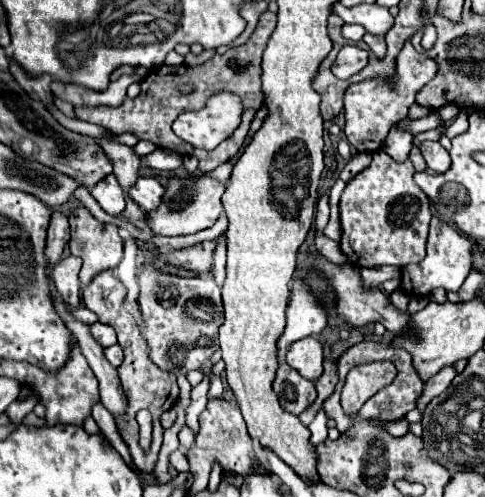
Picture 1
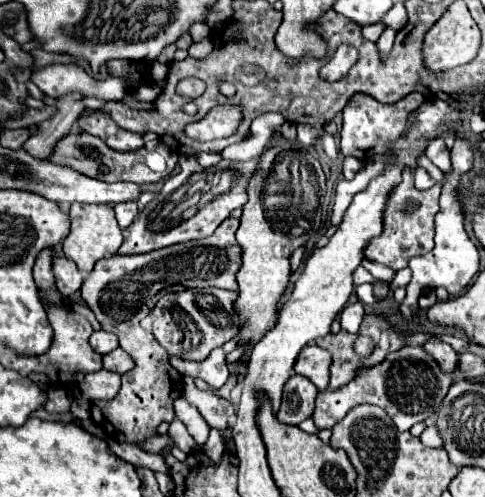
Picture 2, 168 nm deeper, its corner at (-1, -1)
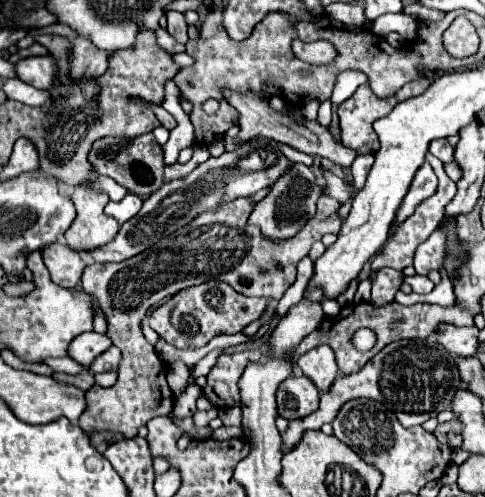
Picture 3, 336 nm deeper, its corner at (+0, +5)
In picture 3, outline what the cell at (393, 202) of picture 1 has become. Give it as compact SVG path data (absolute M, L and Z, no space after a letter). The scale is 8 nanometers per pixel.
M429 156L427 162L429 162L429 164L433 166L433 170L435 170L435 174L437 174L437 178L439 178L439 186L437 186L435 194L429 196L427 200L423 200L407 220L399 222L399 224L393 228L393 232L391 232L391 236L387 238L387 242L383 244L381 252L375 254L373 260L371 260L371 268L373 268L373 270L375 270L375 268L385 268L385 266L395 268L395 270L403 270L405 266L413 264L415 248L417 248L421 242L425 242L435 228L439 228L439 224L441 224L441 220L443 220L443 208L453 200L457 188L455 188L455 182L453 182L449 176L445 176L443 162L441 162L441 160L437 160L435 156Z

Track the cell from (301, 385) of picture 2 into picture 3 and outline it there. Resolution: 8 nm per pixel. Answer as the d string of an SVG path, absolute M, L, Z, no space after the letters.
M289 376L277 390L277 410L287 420L309 416L317 404L319 390L307 376Z

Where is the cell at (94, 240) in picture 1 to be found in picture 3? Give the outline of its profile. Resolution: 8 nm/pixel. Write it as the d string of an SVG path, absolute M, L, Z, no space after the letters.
M77 186L71 200L77 208L77 218L65 232L67 246L79 252L95 250L101 244L109 244L115 238L115 232L119 232L117 220L103 212L105 204L109 202L109 196Z

